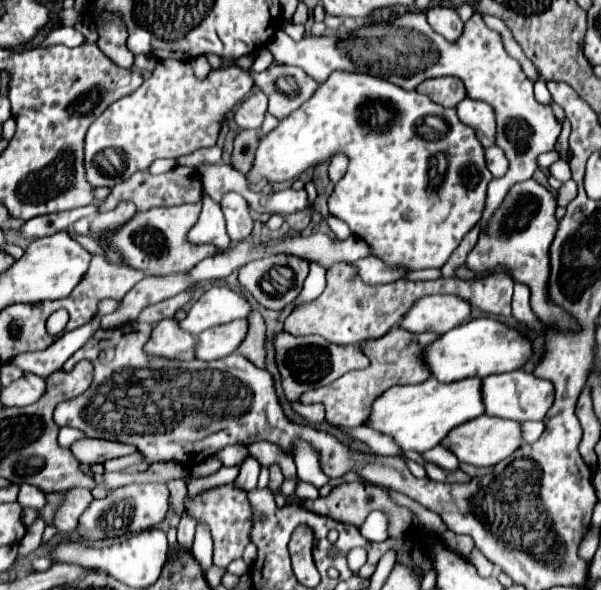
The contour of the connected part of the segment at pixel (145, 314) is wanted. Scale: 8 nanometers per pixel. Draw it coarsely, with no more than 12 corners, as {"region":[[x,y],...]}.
{"region":[[191,291],[179,293],[141,311],[139,321],[157,323],[175,317],[191,301]]}

